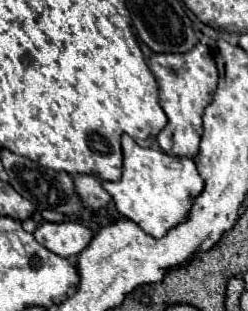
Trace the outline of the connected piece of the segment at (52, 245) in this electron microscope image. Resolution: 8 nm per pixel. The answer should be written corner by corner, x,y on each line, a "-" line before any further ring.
43,222
33,232
33,238
47,250
55,252
57,256
73,258
81,254
81,250
85,250
93,234
79,222
59,222
59,224

